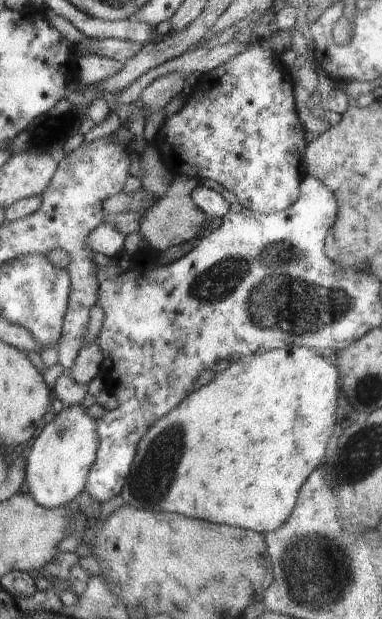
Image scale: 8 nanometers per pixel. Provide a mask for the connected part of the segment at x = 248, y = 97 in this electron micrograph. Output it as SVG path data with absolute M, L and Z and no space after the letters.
M260 40L257 42L249 42L247 49L245 49L243 55L235 55L233 59L225 61L223 65L215 67L209 77L207 77L207 87L205 87L205 95L192 95L189 96L183 108L172 118L166 119L162 124L159 132L159 155L162 156L162 160L165 161L167 168L175 171L178 174L184 174L193 178L197 178L199 181L205 181L212 179L227 189L227 191L233 192L239 203L243 208L251 209L251 211L257 211L258 213L275 214L276 212L283 212L287 207L290 207L299 199L301 195L301 183L300 171L301 165L304 160L304 154L306 149L306 143L309 140L309 134L303 127L301 119L296 112L294 105L294 82L289 71L280 67L279 57L277 53L271 53L267 47L265 47L265 41Z

